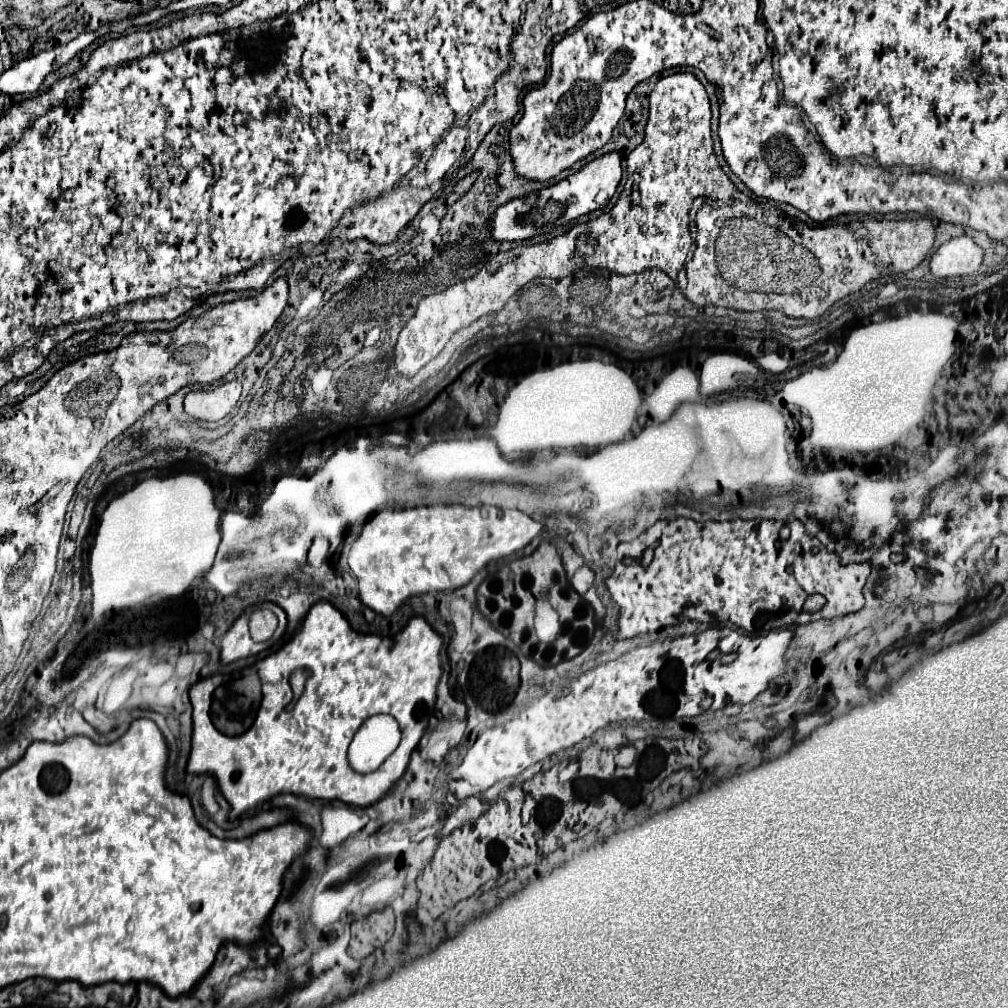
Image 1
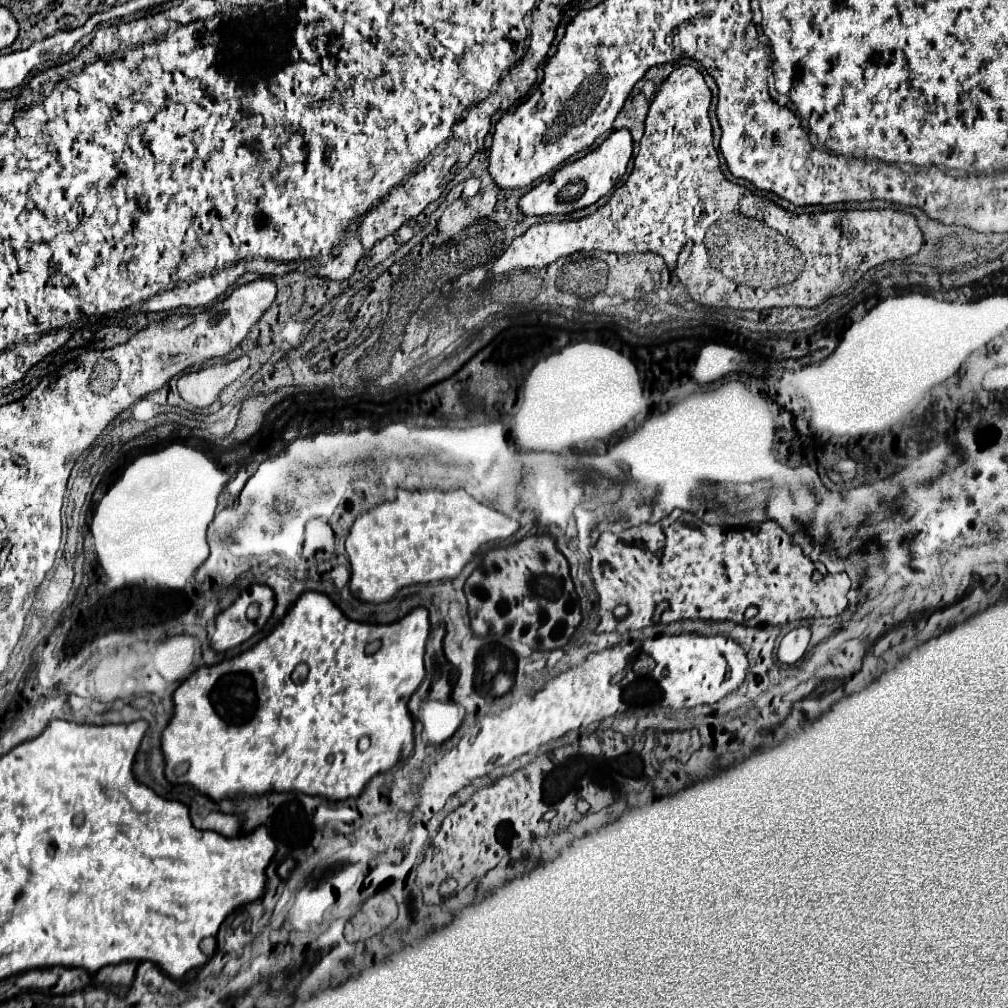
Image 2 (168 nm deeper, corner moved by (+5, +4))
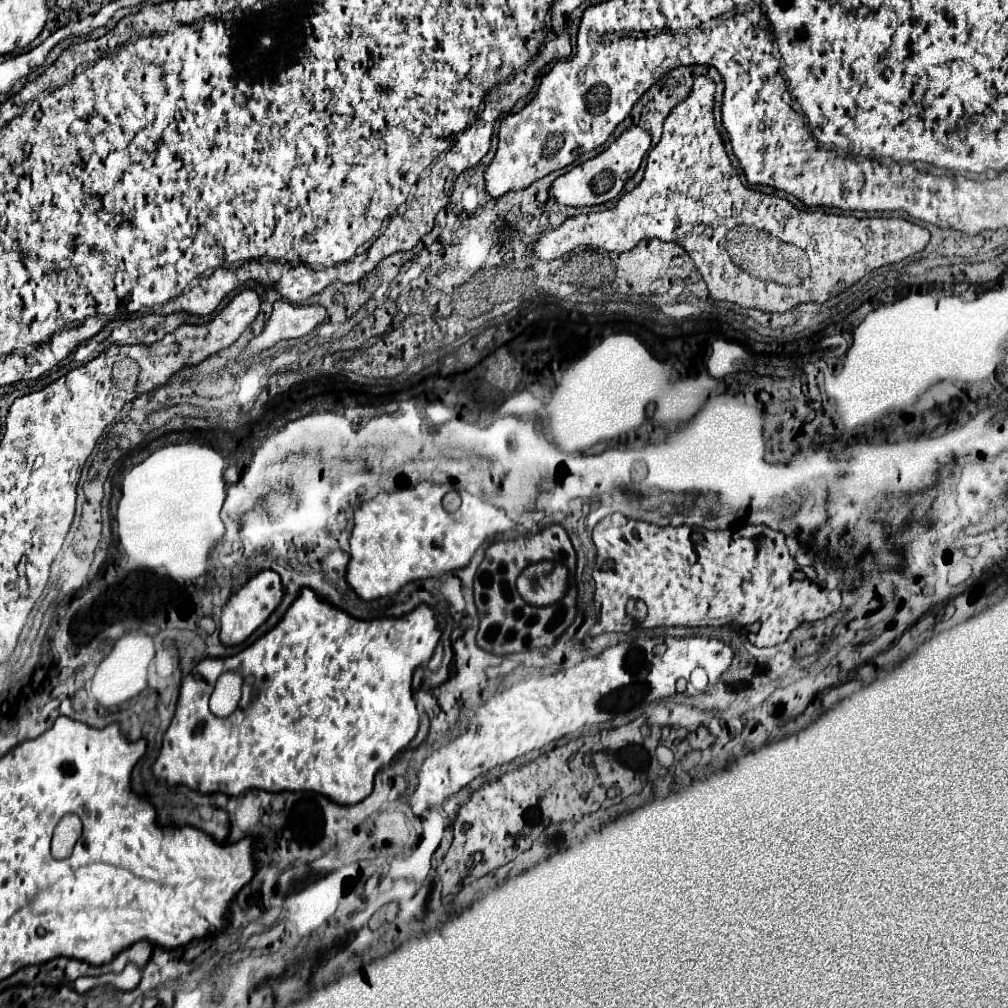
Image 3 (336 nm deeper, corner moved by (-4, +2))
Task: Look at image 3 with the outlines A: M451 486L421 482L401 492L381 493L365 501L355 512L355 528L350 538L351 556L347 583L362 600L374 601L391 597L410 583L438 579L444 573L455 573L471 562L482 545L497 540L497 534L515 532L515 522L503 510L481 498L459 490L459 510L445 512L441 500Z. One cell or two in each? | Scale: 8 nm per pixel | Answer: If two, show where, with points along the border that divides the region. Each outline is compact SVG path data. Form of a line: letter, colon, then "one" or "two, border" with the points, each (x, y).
A: one

